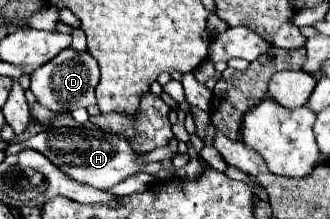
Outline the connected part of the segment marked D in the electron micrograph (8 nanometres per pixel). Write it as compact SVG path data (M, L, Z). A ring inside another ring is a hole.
M66 48L62 54L58 54L54 60L38 68L30 76L30 90L34 92L38 104L52 112L72 112L76 108L88 108L96 104L94 88L98 86L100 80L100 70L98 62L90 56L90 52L76 52L72 48Z

